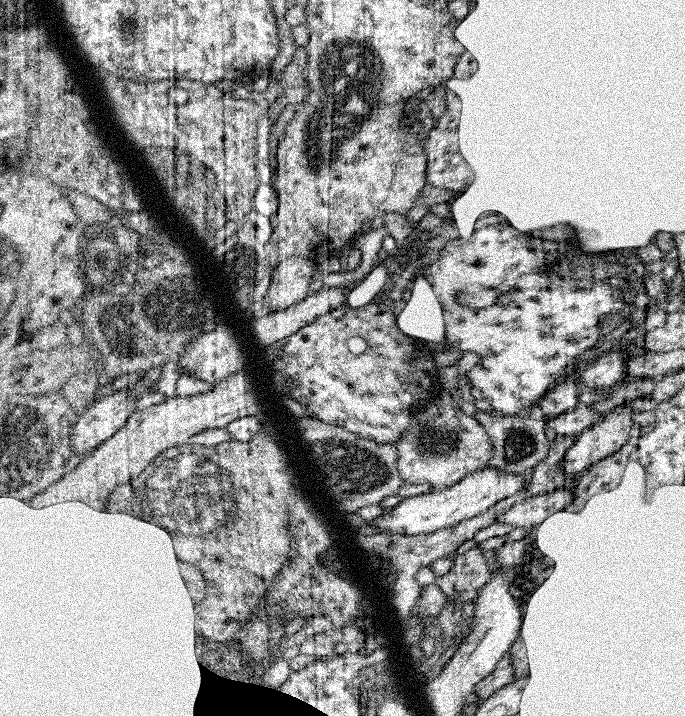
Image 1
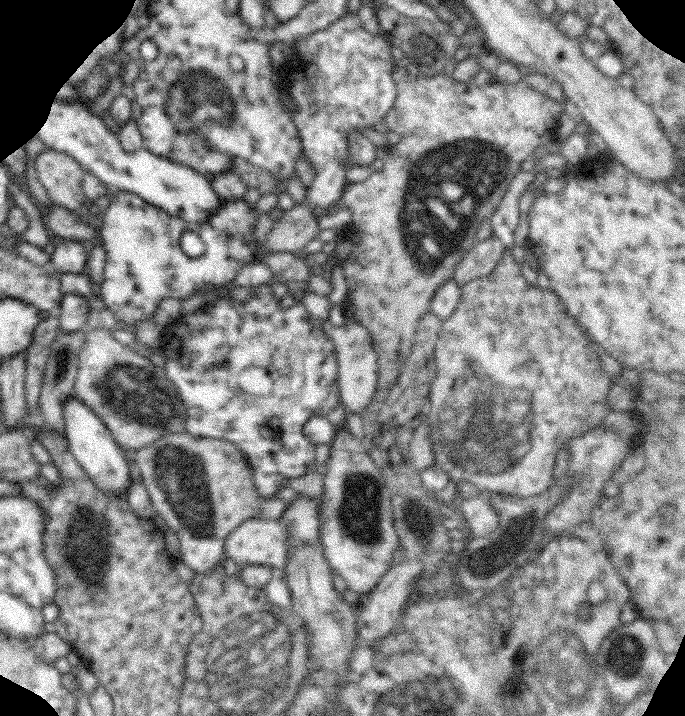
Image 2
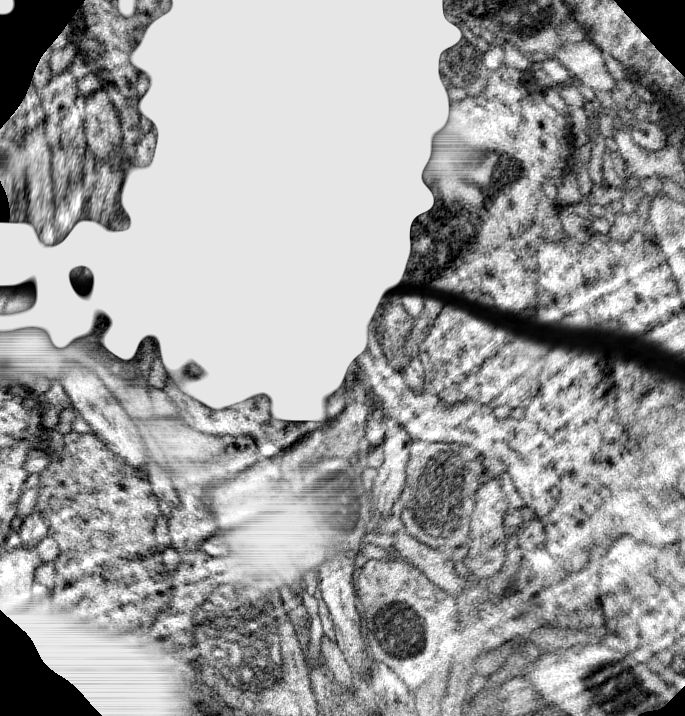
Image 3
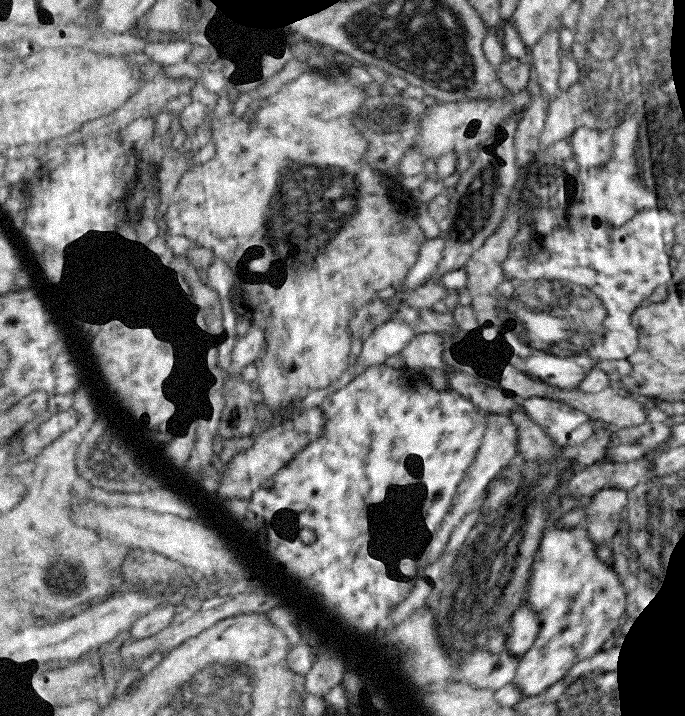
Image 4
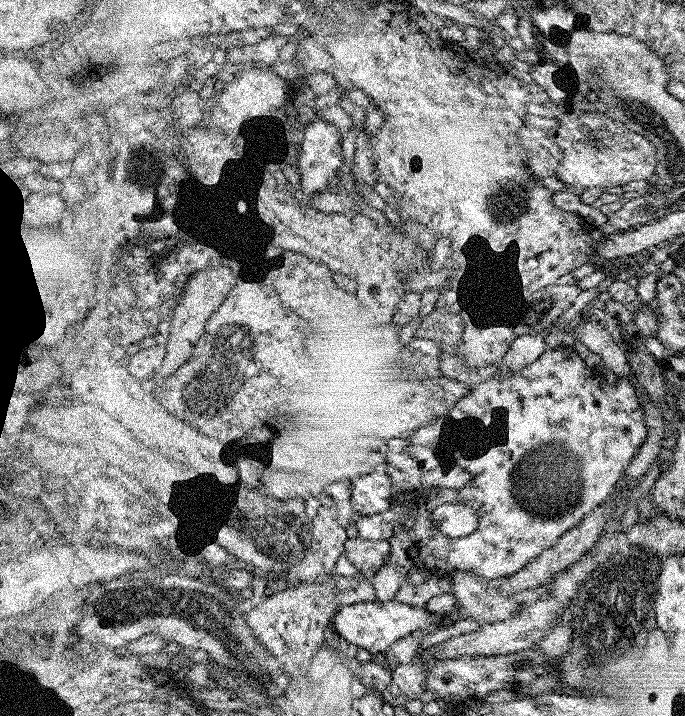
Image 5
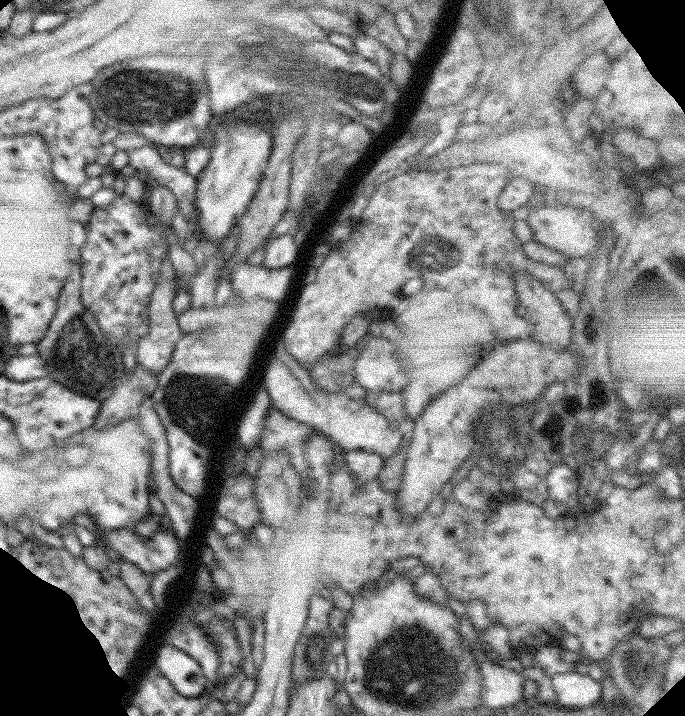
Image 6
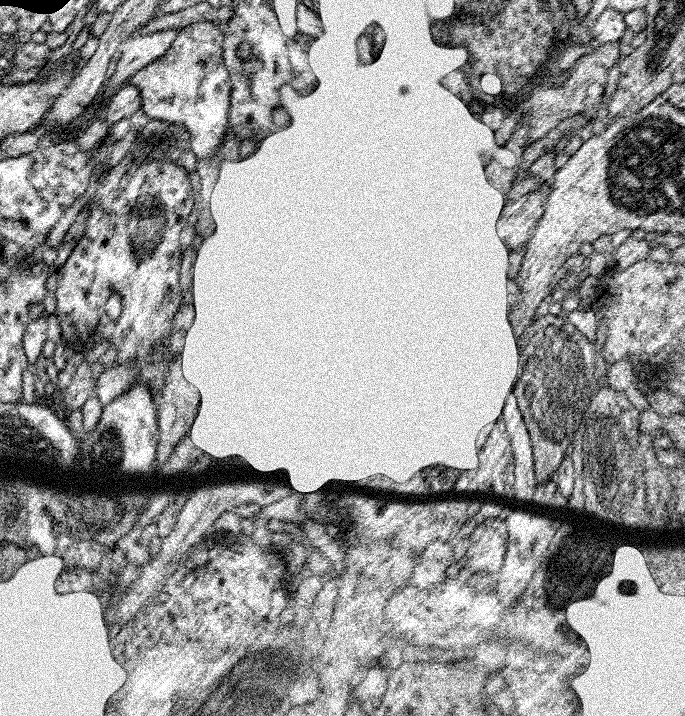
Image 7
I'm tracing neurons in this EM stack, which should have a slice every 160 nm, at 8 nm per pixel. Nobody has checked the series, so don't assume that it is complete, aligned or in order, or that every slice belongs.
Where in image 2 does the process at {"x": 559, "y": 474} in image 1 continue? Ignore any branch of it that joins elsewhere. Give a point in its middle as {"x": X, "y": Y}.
{"x": 10, "y": 376}

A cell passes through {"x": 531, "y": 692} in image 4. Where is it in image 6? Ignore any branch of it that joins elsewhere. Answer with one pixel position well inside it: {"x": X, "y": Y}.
{"x": 44, "y": 415}

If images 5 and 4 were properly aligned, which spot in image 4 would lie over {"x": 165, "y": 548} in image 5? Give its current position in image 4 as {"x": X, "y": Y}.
{"x": 95, "y": 618}

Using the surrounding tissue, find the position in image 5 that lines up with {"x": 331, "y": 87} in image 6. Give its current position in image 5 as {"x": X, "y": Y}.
{"x": 248, "y": 631}

